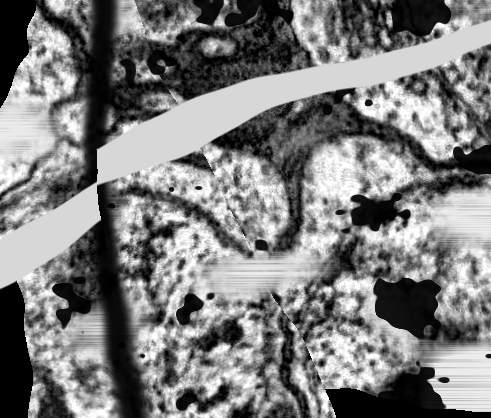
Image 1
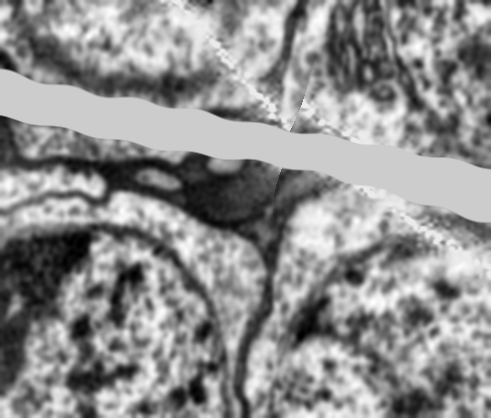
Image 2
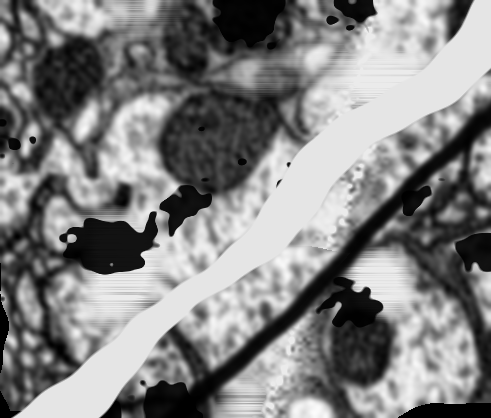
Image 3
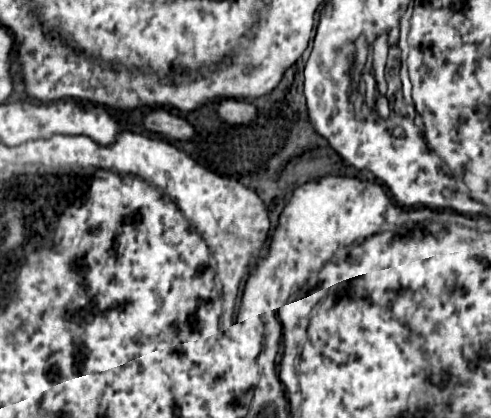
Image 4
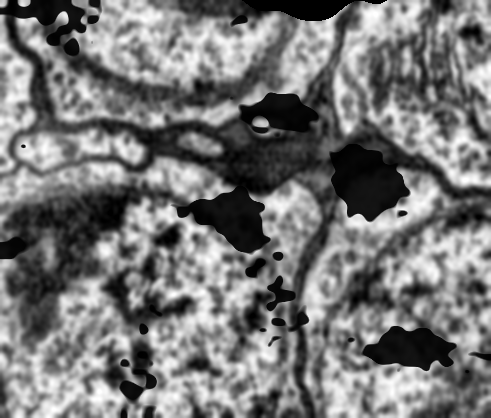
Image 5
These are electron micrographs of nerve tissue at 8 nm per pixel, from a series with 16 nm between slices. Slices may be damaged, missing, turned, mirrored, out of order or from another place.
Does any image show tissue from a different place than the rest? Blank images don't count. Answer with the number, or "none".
3

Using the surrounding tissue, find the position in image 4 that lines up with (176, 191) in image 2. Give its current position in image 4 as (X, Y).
(184, 138)

